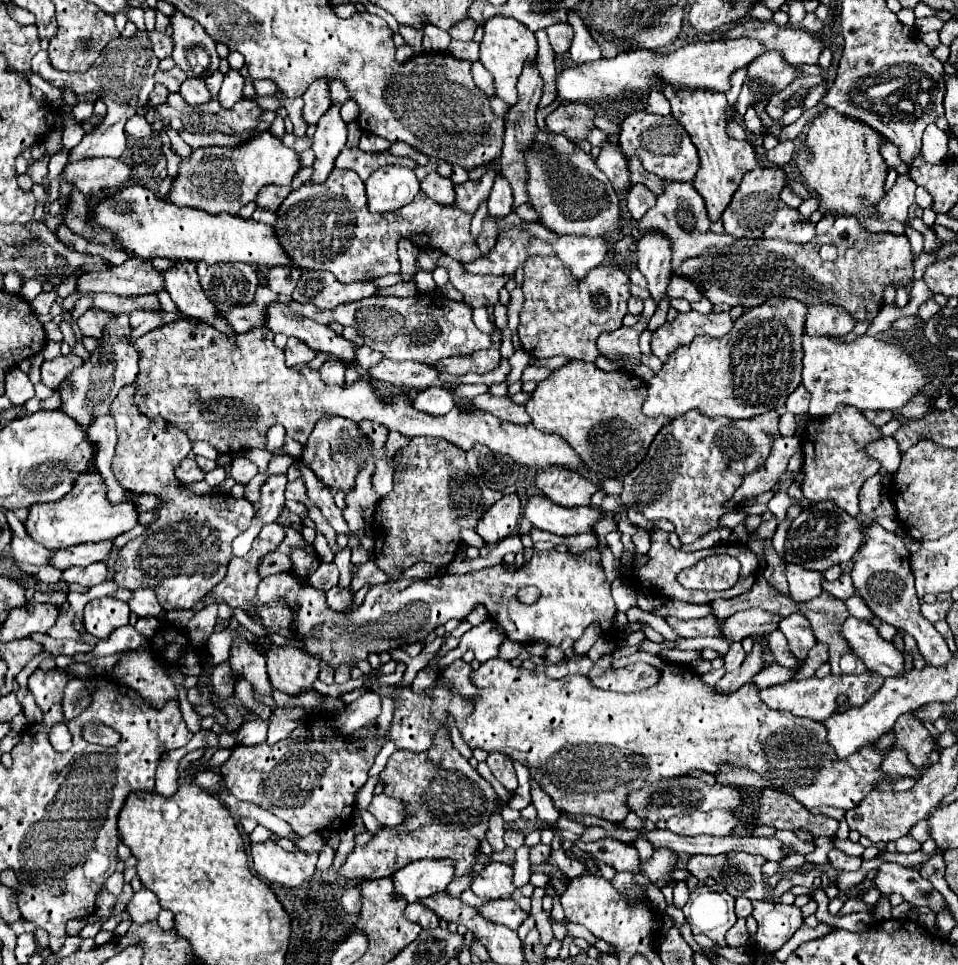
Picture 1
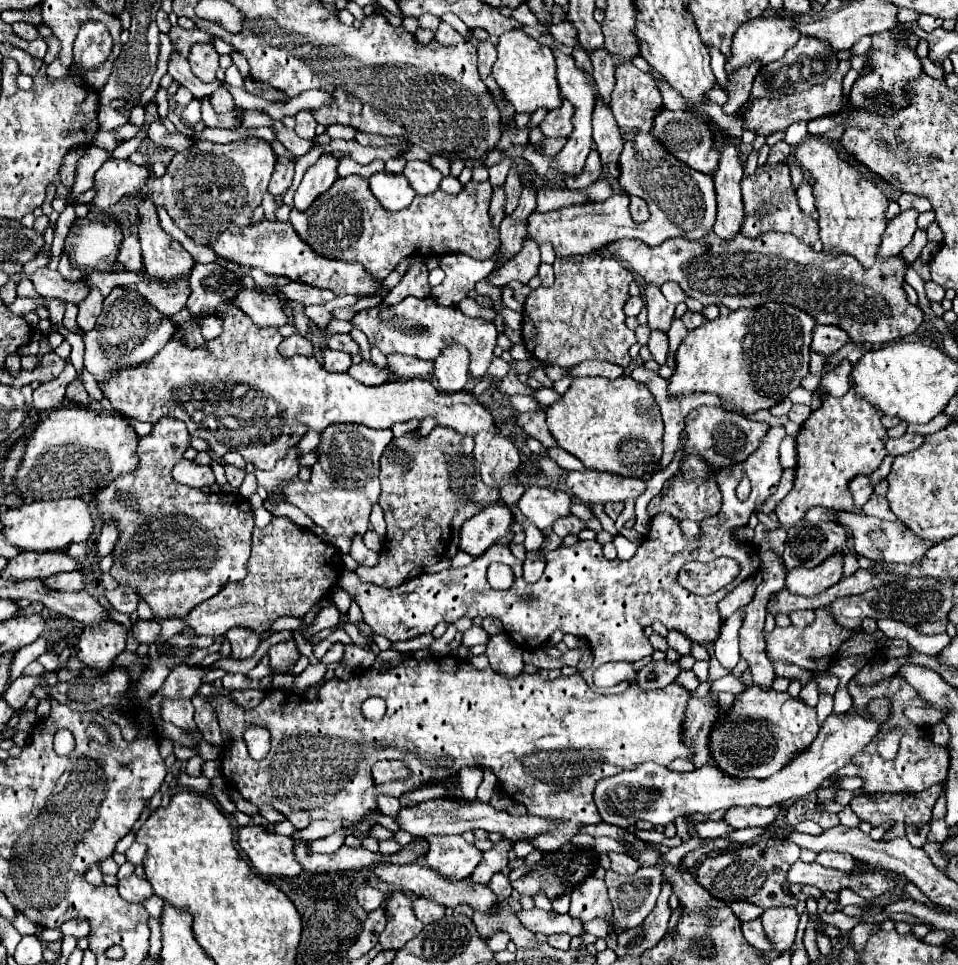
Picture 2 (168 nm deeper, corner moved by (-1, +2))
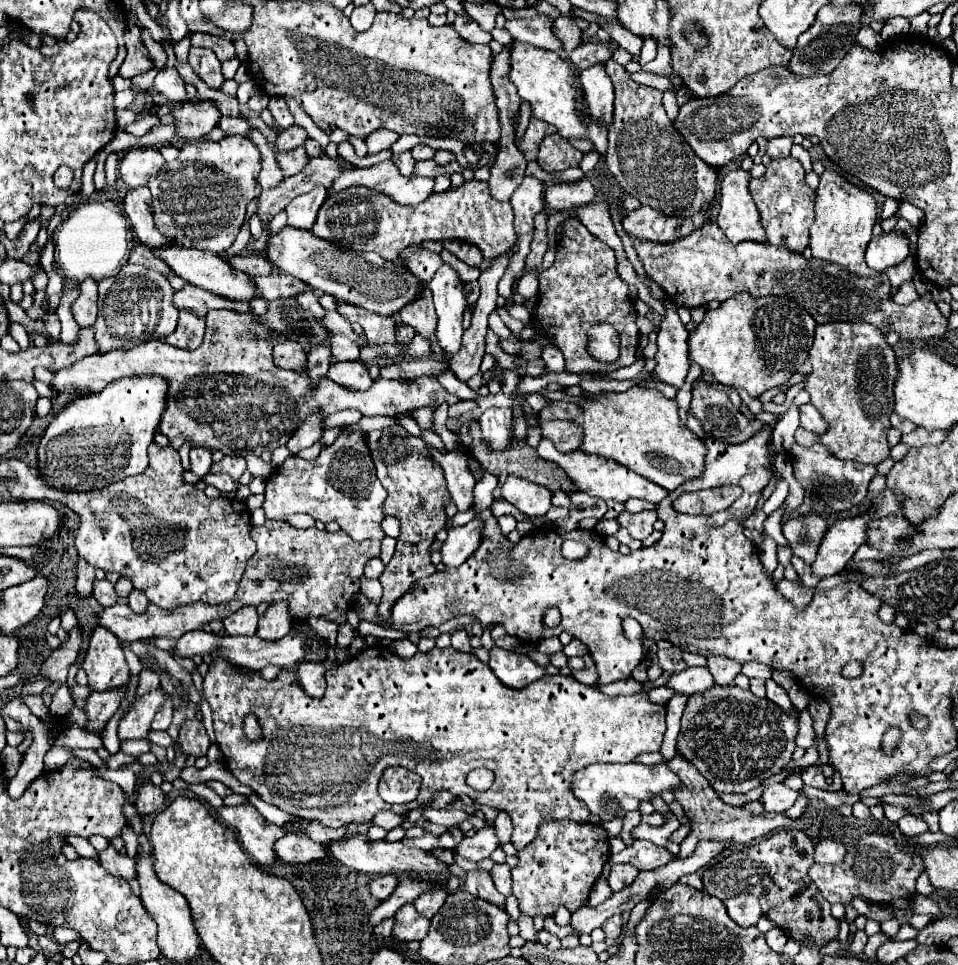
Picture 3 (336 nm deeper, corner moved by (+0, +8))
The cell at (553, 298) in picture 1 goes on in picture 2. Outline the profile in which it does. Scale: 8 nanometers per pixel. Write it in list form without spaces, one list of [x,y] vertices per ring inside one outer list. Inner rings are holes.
[[[568,257],[554,261],[554,285],[552,287],[538,287],[532,289],[526,303],[524,303],[524,323],[522,323],[522,339],[528,353],[544,365],[560,365],[572,367],[586,359],[600,359],[610,361],[615,365],[628,367],[630,355],[628,349],[636,343],[634,331],[630,331],[624,323],[624,303],[630,297],[628,285],[632,283],[632,271],[616,261],[614,257]]]

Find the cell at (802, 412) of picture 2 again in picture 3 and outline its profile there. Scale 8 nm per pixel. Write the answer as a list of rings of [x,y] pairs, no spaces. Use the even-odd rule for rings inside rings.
[[[811,403],[801,407],[801,427],[815,433],[815,435],[823,435],[827,431],[825,419],[819,415],[819,411]]]

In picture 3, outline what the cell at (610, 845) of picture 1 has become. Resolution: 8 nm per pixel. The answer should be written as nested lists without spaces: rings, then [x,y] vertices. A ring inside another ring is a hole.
[[[619,863],[619,865],[613,865],[613,867],[611,867],[611,873],[609,873],[607,881],[609,881],[609,887],[611,887],[613,891],[621,891],[623,887],[631,885],[637,875],[639,875],[639,869],[637,869],[637,867]]]

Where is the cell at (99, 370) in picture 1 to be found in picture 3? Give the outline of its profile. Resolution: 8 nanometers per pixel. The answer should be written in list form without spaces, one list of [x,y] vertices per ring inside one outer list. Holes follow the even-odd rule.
[[[123,265],[111,279],[99,281],[99,317],[95,323],[95,341],[99,353],[121,349],[123,345],[141,345],[151,339],[171,335],[179,321],[179,309],[173,305],[173,287],[167,277],[143,265]]]

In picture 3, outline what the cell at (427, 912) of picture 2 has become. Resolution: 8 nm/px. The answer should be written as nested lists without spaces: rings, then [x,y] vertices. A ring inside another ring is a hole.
[[[437,889],[437,891],[423,893],[423,895],[421,895],[413,905],[415,905],[415,909],[417,909],[423,917],[431,919],[431,917],[439,911],[439,907],[445,903],[445,897],[447,897],[447,891]]]

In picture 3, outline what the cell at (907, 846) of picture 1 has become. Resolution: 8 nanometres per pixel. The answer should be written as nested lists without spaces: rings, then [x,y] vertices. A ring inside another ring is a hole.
[[[903,815],[897,821],[897,825],[907,837],[917,837],[917,835],[921,835],[921,833],[925,833],[929,829],[927,823],[921,817],[913,817],[913,815]]]

